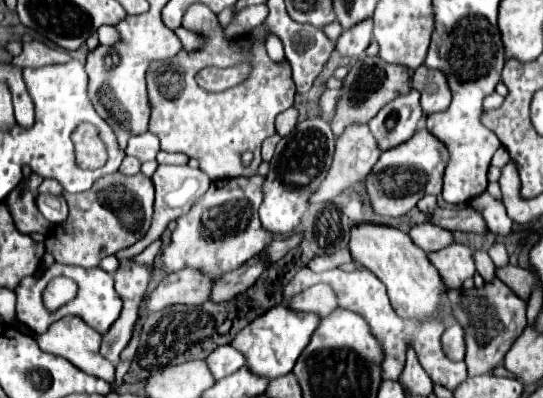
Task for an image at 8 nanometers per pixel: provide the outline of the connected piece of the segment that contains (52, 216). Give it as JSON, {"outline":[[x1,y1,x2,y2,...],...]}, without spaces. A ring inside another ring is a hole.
{"outline":[[38,194,36,196,36,206,40,214,50,222,50,224,60,224,68,218,68,206,64,196,52,196,52,194]]}

